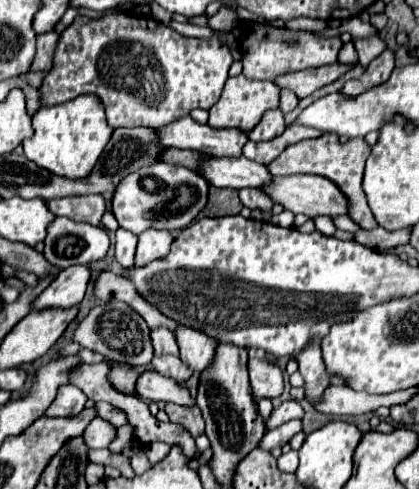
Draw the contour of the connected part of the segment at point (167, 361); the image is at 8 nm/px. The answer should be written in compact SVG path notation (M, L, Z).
M172 355L154 357L154 359L152 359L152 365L154 365L154 369L158 369L164 377L174 379L176 383L184 383L184 381L188 381L190 375L192 375L192 369L188 369L178 357L172 357Z

